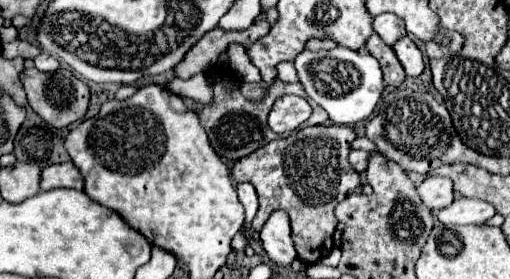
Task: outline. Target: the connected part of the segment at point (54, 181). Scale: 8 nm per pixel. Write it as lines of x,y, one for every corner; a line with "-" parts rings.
72,162
64,164
50,164
42,170
40,176
40,188
42,190
52,190
52,188
74,188
82,190
84,188
84,178
80,170

